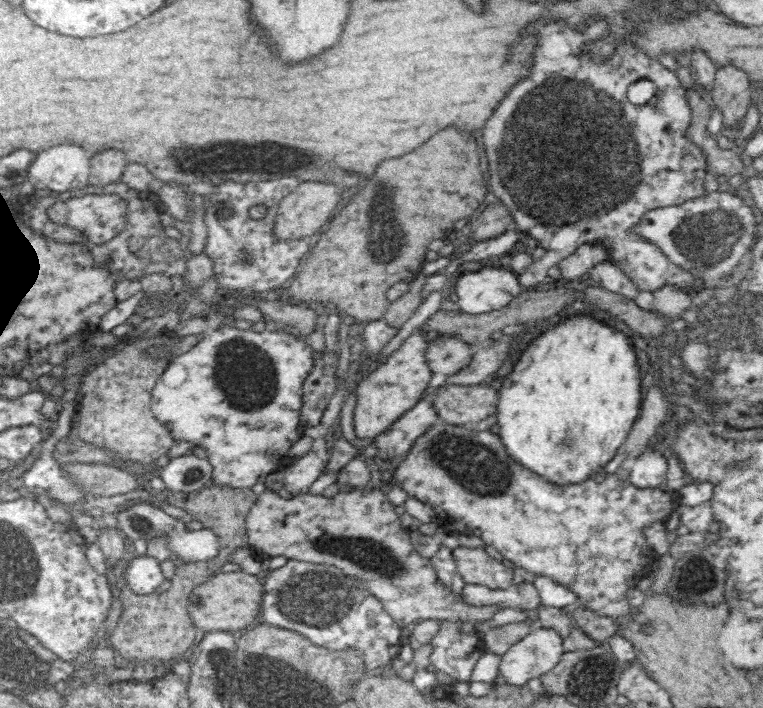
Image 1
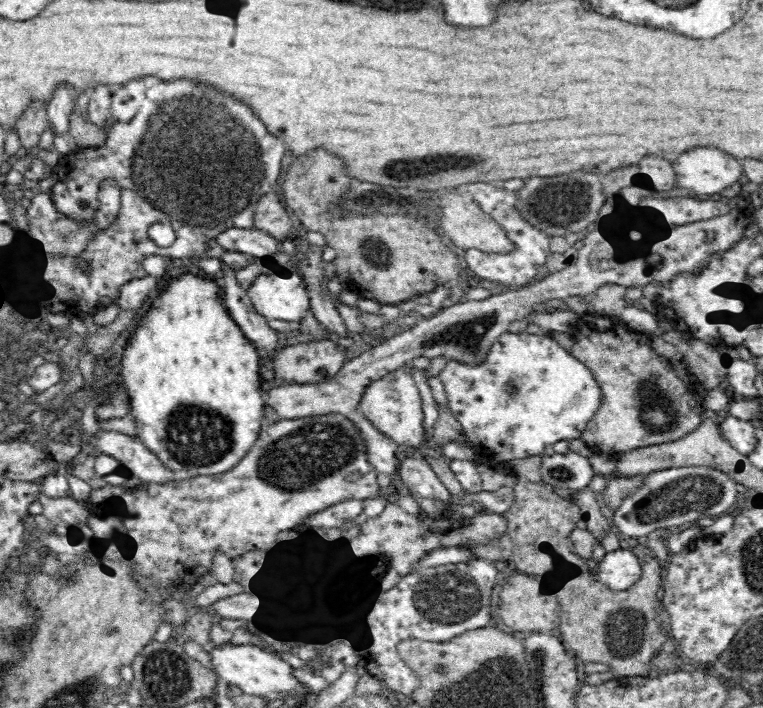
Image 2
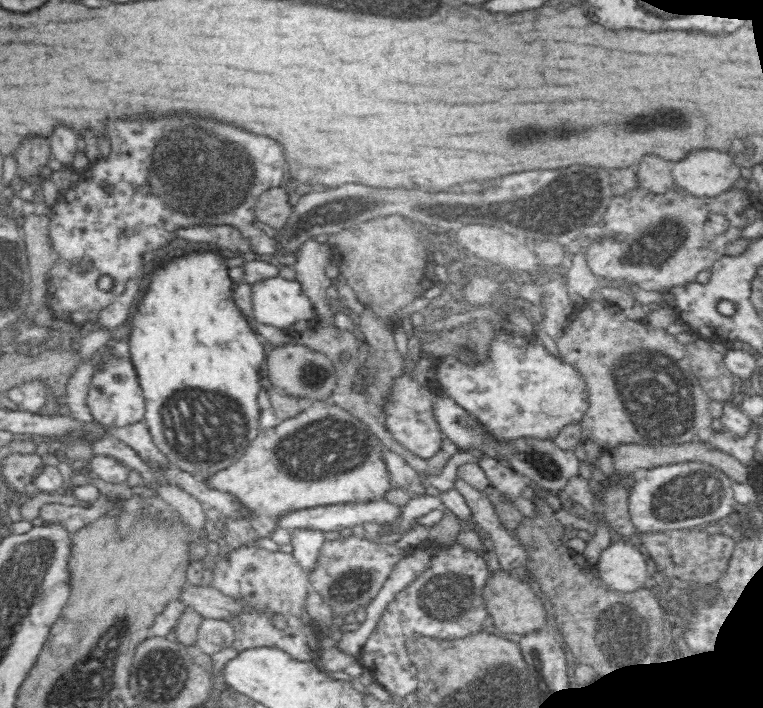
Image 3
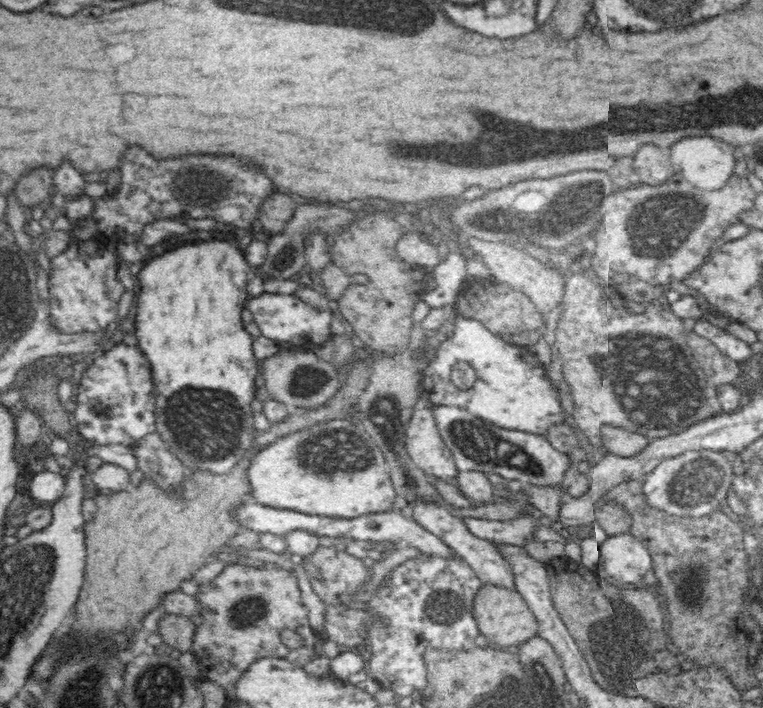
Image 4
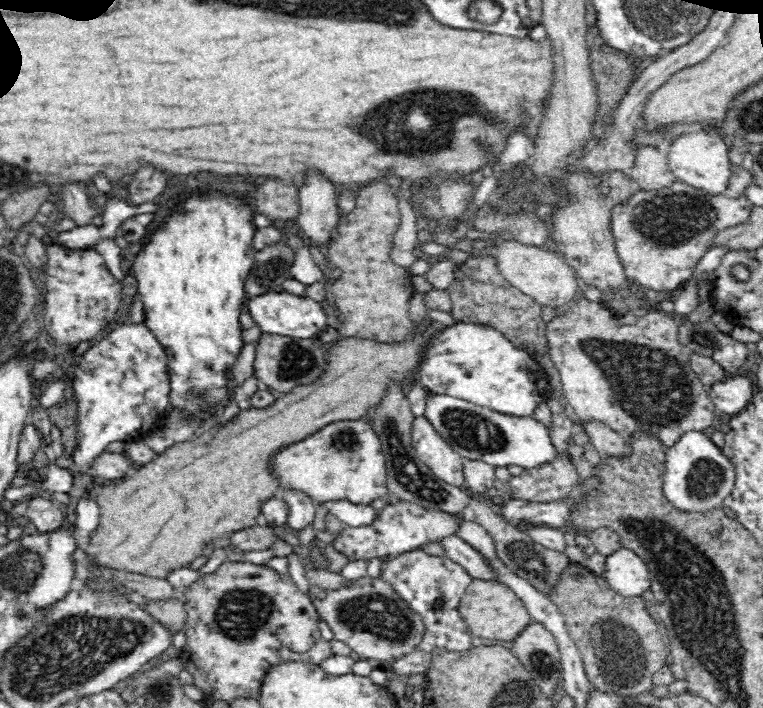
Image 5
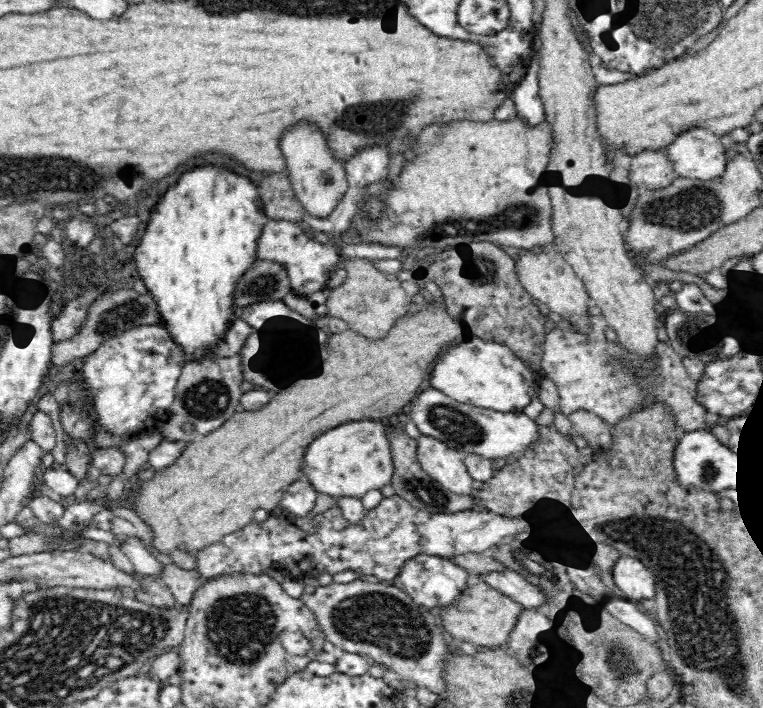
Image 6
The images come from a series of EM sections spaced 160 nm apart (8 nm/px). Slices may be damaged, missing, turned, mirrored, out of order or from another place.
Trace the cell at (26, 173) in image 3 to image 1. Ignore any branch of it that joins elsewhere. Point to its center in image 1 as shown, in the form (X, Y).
(731, 88)

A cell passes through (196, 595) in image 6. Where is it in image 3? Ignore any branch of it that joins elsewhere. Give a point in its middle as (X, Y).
(267, 583)

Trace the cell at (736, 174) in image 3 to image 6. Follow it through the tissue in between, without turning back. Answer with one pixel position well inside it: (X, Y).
(698, 154)

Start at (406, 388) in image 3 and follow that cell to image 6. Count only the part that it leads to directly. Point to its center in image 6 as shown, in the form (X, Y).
(447, 467)

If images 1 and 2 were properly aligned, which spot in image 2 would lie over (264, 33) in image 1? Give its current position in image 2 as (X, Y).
(498, 33)

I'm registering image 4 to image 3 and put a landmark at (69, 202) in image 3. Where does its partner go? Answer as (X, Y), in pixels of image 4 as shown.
(70, 211)

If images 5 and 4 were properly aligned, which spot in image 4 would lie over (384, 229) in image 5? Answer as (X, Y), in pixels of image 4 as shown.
(385, 238)

